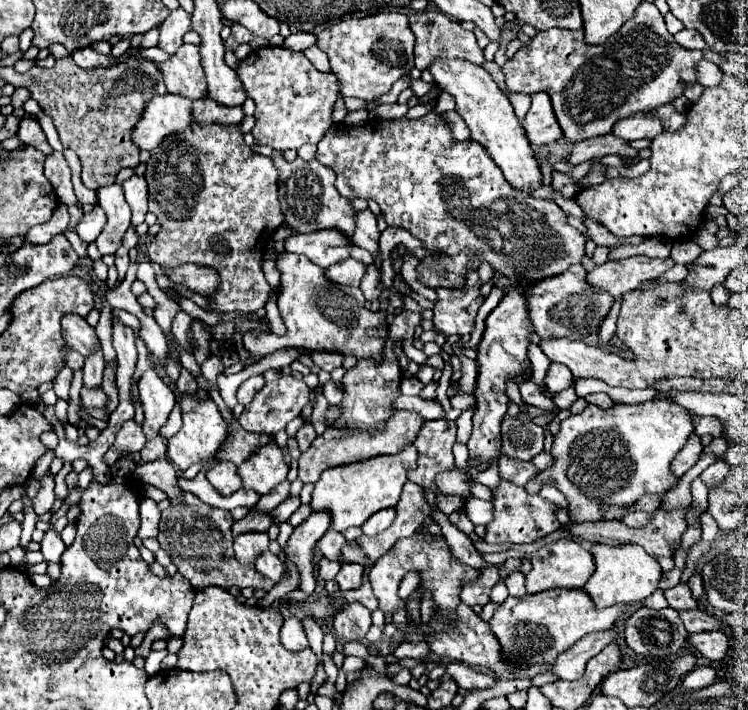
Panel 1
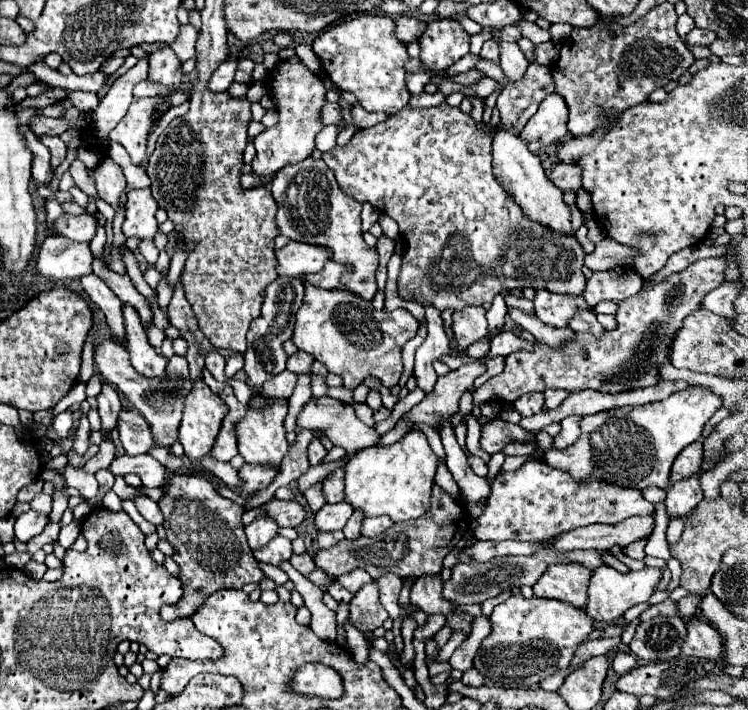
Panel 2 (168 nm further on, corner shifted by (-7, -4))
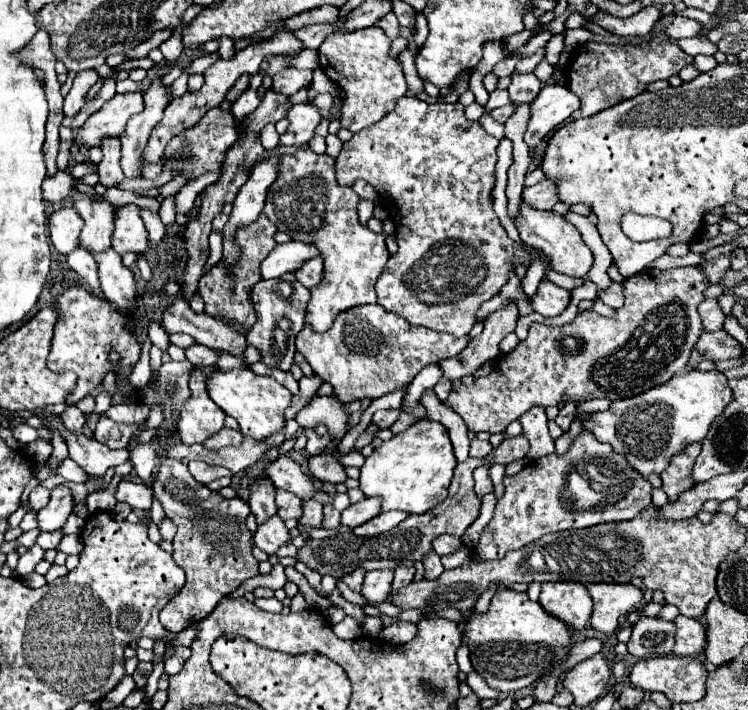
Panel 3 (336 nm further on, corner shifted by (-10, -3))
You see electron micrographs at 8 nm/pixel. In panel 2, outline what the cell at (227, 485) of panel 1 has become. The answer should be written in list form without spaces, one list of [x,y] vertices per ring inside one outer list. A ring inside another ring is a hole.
[[[245,464],[241,470],[239,470],[239,476],[243,480],[243,486],[239,488],[241,494],[253,494],[257,490],[263,490],[267,488],[273,478],[277,476],[279,468],[277,466],[253,466],[253,464]]]

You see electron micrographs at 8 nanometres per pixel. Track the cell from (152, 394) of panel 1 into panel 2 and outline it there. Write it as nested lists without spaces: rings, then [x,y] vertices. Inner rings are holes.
[[[127,302],[123,304],[123,320],[127,334],[127,352],[133,368],[147,378],[157,378],[159,374],[163,374],[167,366],[167,358],[157,354],[155,348],[149,344],[137,310]]]

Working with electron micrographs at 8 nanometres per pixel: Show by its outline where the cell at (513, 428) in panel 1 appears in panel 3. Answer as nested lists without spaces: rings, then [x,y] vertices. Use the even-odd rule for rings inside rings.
[[[474,439],[470,443],[470,457],[486,457],[490,453],[492,445],[490,441],[480,441],[480,439]]]

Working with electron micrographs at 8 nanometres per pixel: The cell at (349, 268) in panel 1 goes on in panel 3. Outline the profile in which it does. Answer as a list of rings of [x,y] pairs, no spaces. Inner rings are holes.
[[[314,257],[314,259],[306,261],[306,265],[302,269],[298,269],[294,275],[304,287],[312,289],[314,285],[322,283],[322,269],[324,269],[322,267],[322,257]]]

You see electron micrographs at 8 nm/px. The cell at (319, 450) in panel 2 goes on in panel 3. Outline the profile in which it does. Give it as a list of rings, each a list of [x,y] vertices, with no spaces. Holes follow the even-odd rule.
[[[328,453],[322,455],[312,455],[308,459],[308,469],[310,475],[318,481],[328,481],[328,483],[344,483],[346,473],[342,469],[342,465]]]

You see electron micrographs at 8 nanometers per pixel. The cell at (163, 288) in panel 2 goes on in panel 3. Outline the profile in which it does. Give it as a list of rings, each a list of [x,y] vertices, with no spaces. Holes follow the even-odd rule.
[[[174,195],[172,197],[166,197],[160,205],[160,219],[166,223],[166,225],[174,225],[176,221],[176,211],[174,211]]]

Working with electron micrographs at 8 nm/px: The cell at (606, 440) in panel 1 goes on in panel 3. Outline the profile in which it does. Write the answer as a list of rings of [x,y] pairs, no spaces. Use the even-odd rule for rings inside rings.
[[[690,371],[690,373],[680,373],[674,379],[670,379],[666,385],[660,385],[656,389],[650,389],[646,393],[640,393],[638,397],[628,397],[614,401],[608,411],[596,411],[588,413],[588,419],[582,423],[584,431],[594,433],[598,441],[612,445],[616,453],[622,453],[628,461],[628,465],[642,473],[644,477],[656,473],[662,475],[666,467],[670,465],[670,459],[686,449],[686,445],[702,441],[712,425],[712,421],[722,415],[724,407],[732,401],[732,389],[728,387],[728,379],[720,371]]]

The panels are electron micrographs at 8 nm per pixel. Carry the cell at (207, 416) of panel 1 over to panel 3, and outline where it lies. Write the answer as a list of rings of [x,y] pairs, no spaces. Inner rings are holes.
[[[200,369],[192,371],[190,391],[192,397],[182,409],[178,423],[178,437],[184,445],[204,443],[208,437],[212,437],[214,433],[218,433],[218,429],[224,427],[226,417],[226,413],[208,397],[206,375]]]

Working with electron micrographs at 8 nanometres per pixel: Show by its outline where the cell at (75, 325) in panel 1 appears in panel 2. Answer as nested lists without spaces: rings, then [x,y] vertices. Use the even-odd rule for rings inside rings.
[[[109,338],[103,340],[97,350],[95,350],[95,362],[97,368],[101,372],[101,376],[115,384],[125,398],[135,404],[135,408],[141,412],[141,416],[149,422],[151,432],[153,432],[153,446],[161,446],[161,448],[171,448],[173,442],[177,442],[177,430],[179,430],[179,422],[181,422],[181,414],[183,414],[183,400],[191,390],[191,376],[189,376],[189,366],[187,360],[183,356],[173,356],[167,362],[167,370],[163,376],[159,378],[147,378],[143,374],[139,374],[129,358],[127,358],[127,350],[121,344],[111,342]]]

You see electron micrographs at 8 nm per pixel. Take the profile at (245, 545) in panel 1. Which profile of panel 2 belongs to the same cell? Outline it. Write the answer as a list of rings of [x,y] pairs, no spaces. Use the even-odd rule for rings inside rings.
[[[257,516],[251,524],[247,524],[245,534],[247,534],[251,550],[267,544],[277,534],[277,528],[279,528],[277,522],[269,516]]]

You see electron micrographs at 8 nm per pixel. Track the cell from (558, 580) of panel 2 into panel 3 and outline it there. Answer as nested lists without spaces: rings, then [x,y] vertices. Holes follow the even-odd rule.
[[[578,581],[542,583],[540,605],[548,613],[554,613],[558,619],[572,625],[574,631],[584,629],[592,613],[592,597],[586,585]]]

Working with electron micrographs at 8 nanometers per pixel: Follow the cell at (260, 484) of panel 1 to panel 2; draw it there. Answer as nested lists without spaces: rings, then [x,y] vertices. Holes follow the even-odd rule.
[[[271,398],[261,404],[261,408],[249,408],[245,416],[235,422],[237,440],[239,440],[239,454],[245,458],[247,464],[275,464],[279,466],[283,456],[289,450],[289,442],[285,438],[283,420],[287,416],[287,400],[285,398]]]

